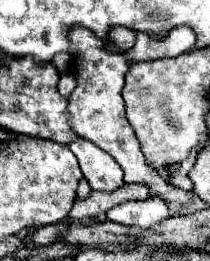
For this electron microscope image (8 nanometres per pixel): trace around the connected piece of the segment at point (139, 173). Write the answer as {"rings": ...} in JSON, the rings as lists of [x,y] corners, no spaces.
{"rings":[[[77,26],[69,30],[69,42],[71,42],[71,72],[77,80],[77,88],[73,90],[69,98],[69,114],[71,114],[71,126],[73,130],[85,138],[97,144],[101,150],[109,152],[117,164],[125,172],[125,182],[127,184],[145,184],[151,190],[151,196],[159,196],[161,200],[167,202],[171,214],[179,216],[185,214],[185,208],[193,202],[193,192],[179,190],[165,182],[165,178],[157,172],[151,170],[147,164],[141,146],[137,142],[137,136],[131,128],[131,124],[125,118],[125,106],[123,106],[123,84],[125,84],[125,74],[129,70],[129,64],[121,52],[113,52],[105,48],[105,42],[97,38],[89,28]]]}

